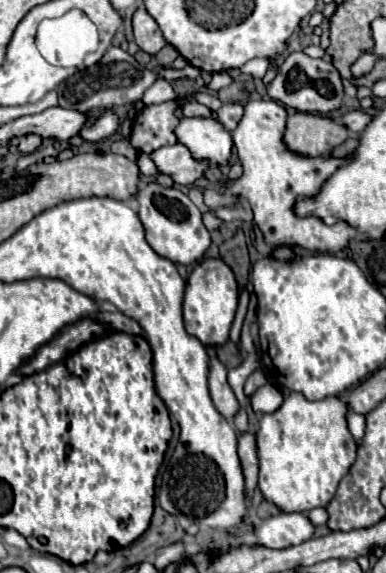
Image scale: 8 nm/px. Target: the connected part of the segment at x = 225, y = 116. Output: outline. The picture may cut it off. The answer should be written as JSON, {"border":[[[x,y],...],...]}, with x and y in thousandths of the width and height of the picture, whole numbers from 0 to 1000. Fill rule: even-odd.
{"border":[[[580,182],[580,185],[565,192],[565,209],[575,213],[575,220],[580,220],[585,227],[601,230],[601,227],[611,223],[611,216],[622,213],[627,199],[632,199],[632,188],[627,188],[622,182]]]}

